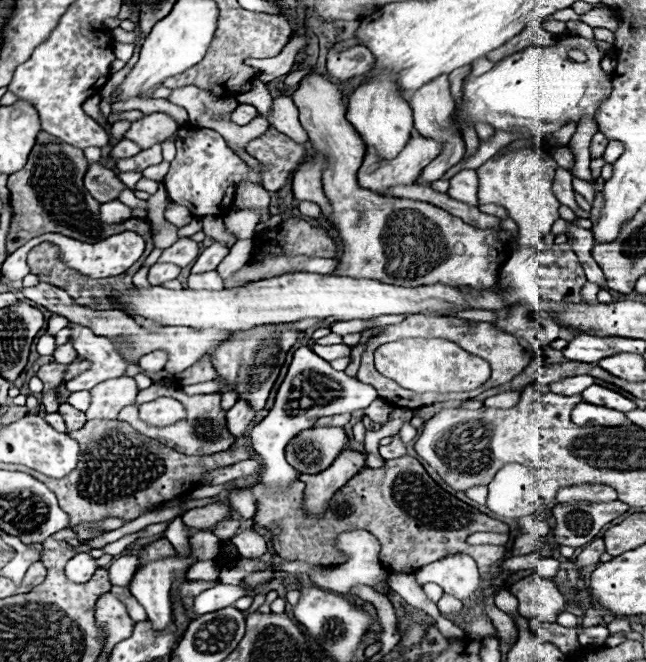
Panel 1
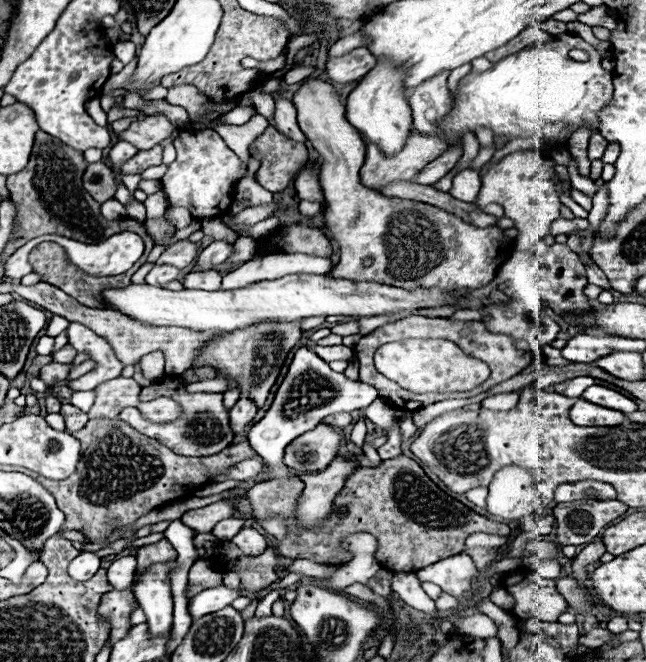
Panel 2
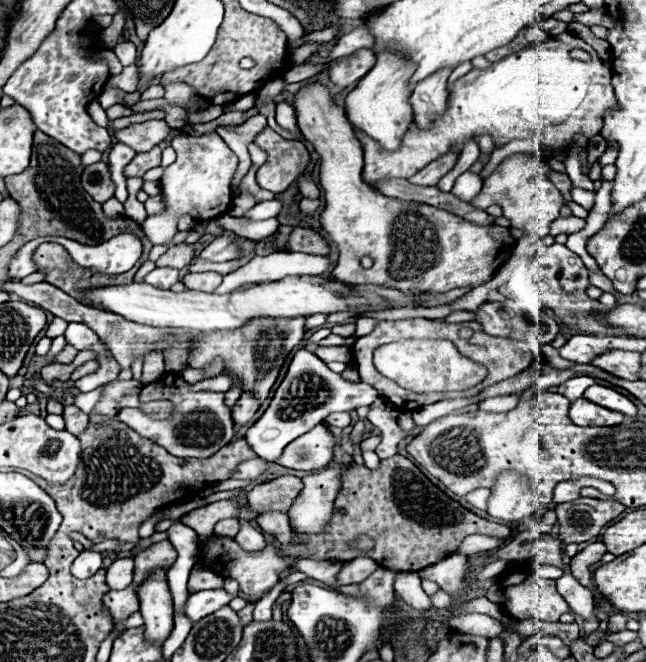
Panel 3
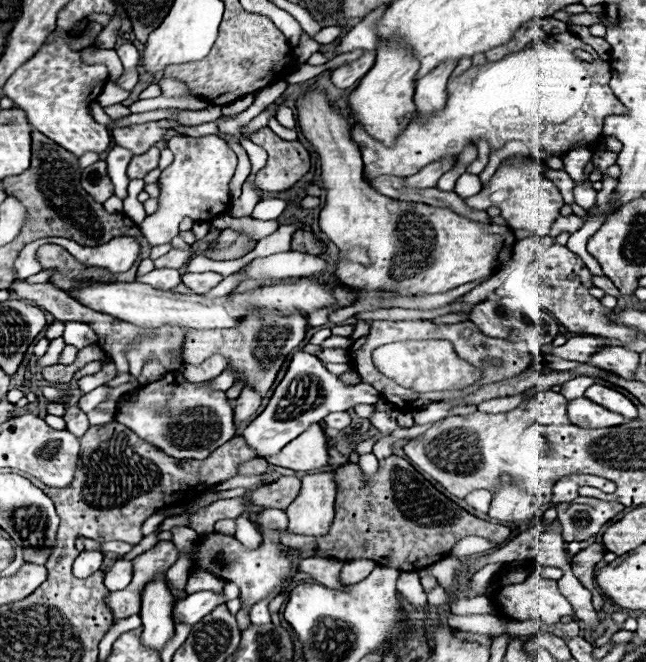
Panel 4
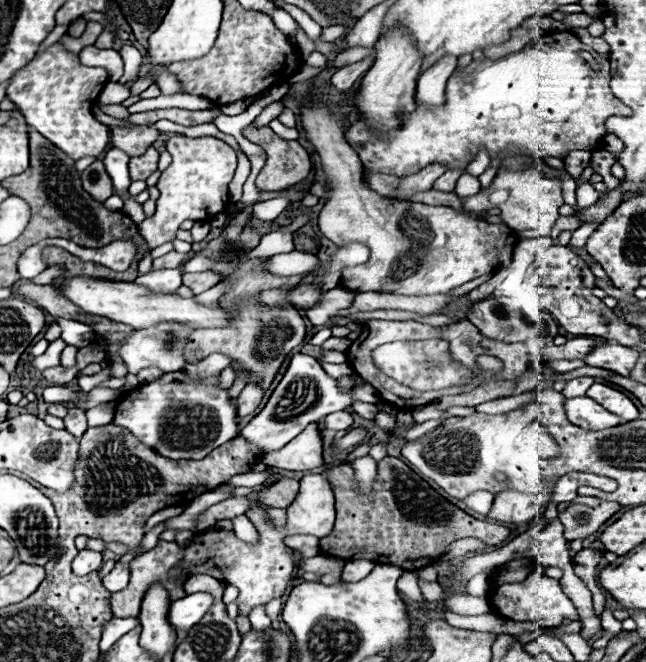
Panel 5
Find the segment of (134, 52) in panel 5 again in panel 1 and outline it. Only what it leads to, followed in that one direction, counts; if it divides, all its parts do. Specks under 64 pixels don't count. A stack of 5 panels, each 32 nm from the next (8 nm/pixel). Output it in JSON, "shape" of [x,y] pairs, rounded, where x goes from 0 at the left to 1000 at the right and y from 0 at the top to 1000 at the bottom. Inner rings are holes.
{"shape":[[[176,63],[176,82],[180,82],[180,88],[198,94],[198,91],[204,88],[204,82],[207,82],[207,66],[186,66],[186,63]]]}

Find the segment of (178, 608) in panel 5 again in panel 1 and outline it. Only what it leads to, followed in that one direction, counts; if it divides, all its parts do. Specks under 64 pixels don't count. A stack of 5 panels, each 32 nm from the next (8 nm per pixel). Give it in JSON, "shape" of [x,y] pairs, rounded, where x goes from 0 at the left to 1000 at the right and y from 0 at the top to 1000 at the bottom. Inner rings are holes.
{"shape":[[[337,882],[331,888],[322,888],[316,891],[313,897],[307,897],[300,903],[300,927],[303,934],[313,931],[313,927],[322,927],[322,924],[334,924],[341,918],[350,918],[350,915],[359,915],[368,903],[375,900],[384,900],[390,894],[384,894],[378,885],[353,885],[353,882]]]}

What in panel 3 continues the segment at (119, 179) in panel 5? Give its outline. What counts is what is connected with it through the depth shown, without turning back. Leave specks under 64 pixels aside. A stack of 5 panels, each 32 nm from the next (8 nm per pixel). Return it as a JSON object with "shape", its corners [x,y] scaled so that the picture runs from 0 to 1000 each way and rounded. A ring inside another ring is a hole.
{"shape":[[[180,218],[170,233],[167,233],[167,251],[170,251],[170,266],[173,275],[180,278],[180,299],[186,305],[195,305],[198,290],[195,290],[195,266],[192,266],[192,254],[198,248],[198,242],[207,239],[204,224],[192,221],[192,218]]]}

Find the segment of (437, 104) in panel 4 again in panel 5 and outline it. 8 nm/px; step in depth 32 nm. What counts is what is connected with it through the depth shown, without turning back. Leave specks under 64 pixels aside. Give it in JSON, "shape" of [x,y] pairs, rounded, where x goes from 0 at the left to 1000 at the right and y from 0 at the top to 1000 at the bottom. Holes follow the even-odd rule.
{"shape":[[[684,85],[678,94],[672,94],[650,118],[644,130],[644,148],[663,160],[675,160],[687,154],[687,133],[690,121],[706,103],[706,85]]]}

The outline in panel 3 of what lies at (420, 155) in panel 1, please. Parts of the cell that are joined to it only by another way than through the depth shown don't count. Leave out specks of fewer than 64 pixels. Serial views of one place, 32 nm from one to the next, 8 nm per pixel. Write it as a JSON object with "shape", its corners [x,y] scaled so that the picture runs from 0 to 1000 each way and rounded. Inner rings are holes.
{"shape":[[[879,48],[796,79],[768,97],[762,94],[749,106],[734,103],[697,130],[693,166],[672,178],[659,196],[638,187],[613,227],[594,227],[582,211],[551,193],[551,208],[563,227],[563,275],[576,281],[594,266],[635,269],[681,236],[712,230],[724,208],[740,208],[743,202],[755,202],[765,224],[774,224],[789,211],[827,211],[851,233],[873,230],[895,202],[904,202],[910,211],[929,202],[932,175],[941,166],[960,163],[944,118],[947,109],[926,88],[923,76]],[[889,73],[913,79],[916,91],[889,91],[882,85],[882,76]]]}

